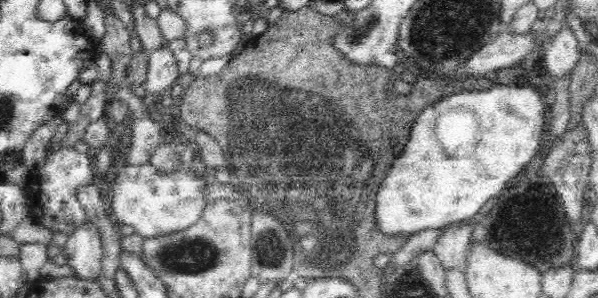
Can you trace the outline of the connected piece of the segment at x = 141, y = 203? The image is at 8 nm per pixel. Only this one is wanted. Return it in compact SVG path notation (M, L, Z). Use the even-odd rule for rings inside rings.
M179 145L179 167L167 175L161 175L153 165L125 165L119 169L113 181L111 193L111 219L117 225L131 225L135 235L145 239L157 239L173 233L181 233L193 227L207 207L205 203L205 181L193 171L195 151L187 145Z

